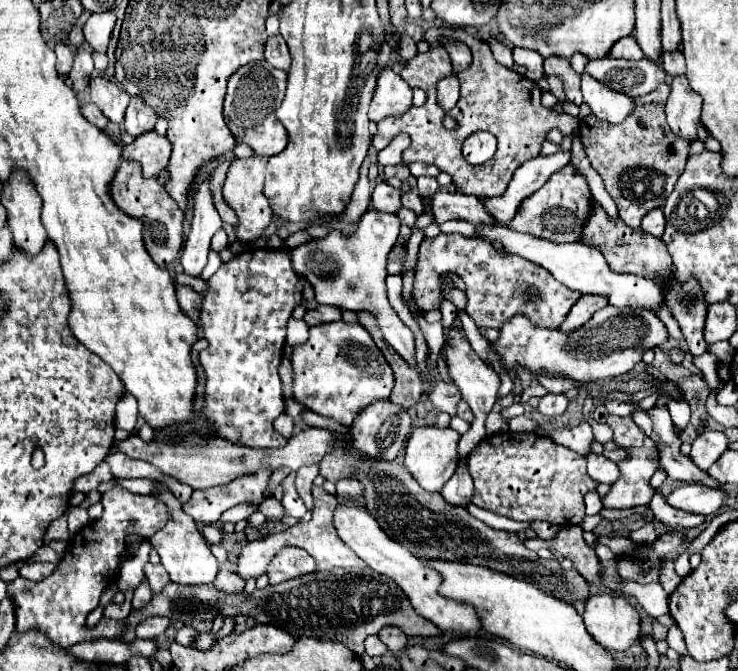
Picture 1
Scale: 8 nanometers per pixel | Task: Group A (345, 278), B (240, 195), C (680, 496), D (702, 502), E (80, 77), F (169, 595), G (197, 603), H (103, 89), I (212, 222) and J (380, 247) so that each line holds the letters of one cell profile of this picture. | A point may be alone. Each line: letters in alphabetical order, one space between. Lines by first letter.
A J
B
C D
E
F G
H
I

